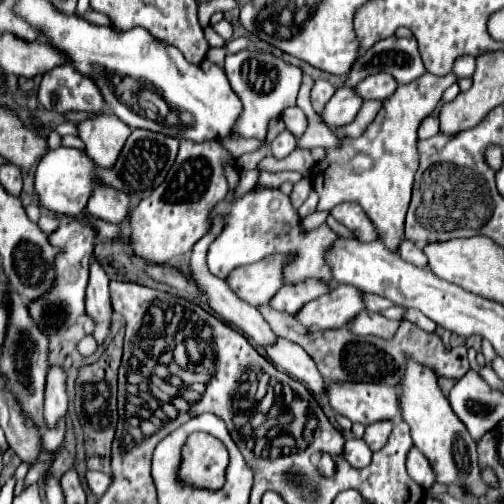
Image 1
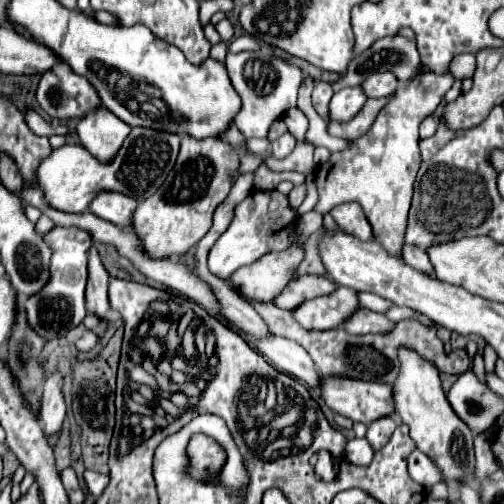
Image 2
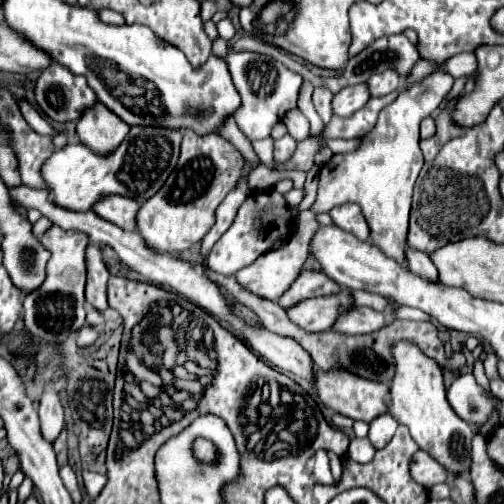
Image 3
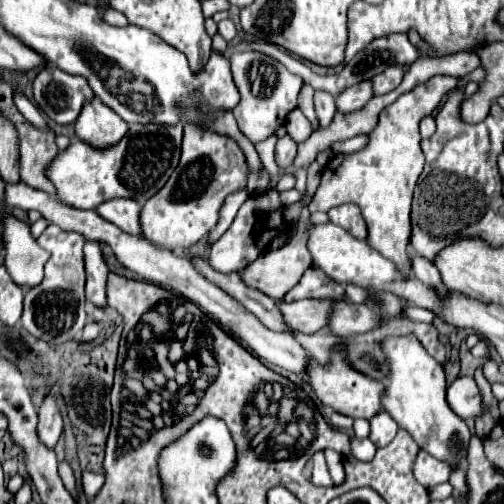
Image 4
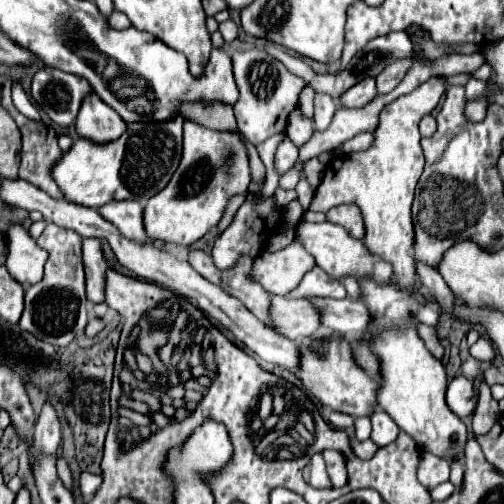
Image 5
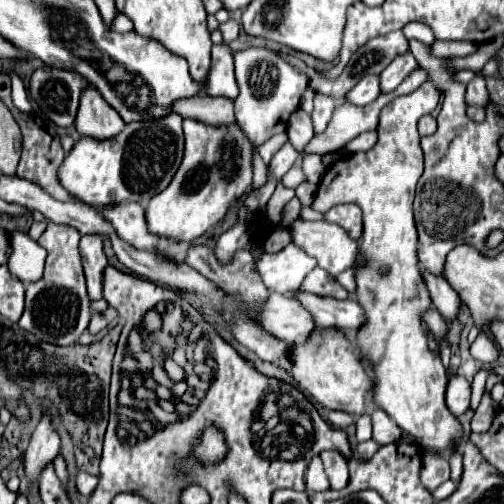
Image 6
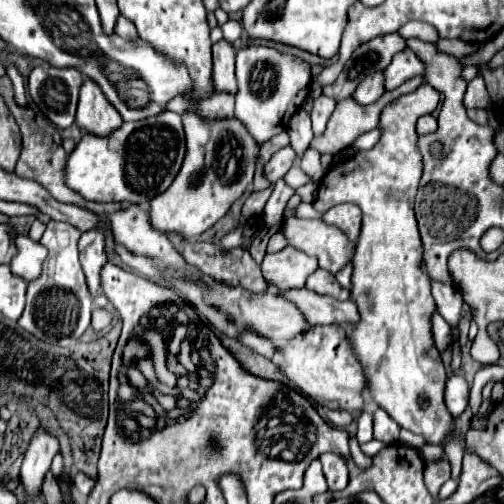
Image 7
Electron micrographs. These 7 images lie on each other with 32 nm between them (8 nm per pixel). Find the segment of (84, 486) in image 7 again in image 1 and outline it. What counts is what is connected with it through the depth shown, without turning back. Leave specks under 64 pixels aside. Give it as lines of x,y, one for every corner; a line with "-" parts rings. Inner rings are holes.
86,472
86,482
88,482
88,486
90,486
90,490
100,498
104,492
106,492
106,488
108,488
108,484
112,482
112,478
108,476
108,474
102,474
102,472

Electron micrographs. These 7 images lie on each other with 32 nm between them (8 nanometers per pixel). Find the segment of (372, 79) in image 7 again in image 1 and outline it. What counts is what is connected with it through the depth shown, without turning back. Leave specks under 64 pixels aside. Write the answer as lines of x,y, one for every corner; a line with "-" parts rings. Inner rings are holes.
338,88
336,94
330,98
330,102
324,108
322,120
328,124
328,128
344,126
352,122
364,104
364,98
356,92
356,88

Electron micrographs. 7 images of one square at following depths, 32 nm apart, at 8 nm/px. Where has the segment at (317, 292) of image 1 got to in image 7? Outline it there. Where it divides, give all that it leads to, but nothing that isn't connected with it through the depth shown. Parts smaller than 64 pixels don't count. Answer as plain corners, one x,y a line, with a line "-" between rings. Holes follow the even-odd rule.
318,268
308,280
306,280
306,288
324,296
330,296
334,300
348,300
350,292
346,288
342,288
336,280
336,276
332,272
324,272
322,268

